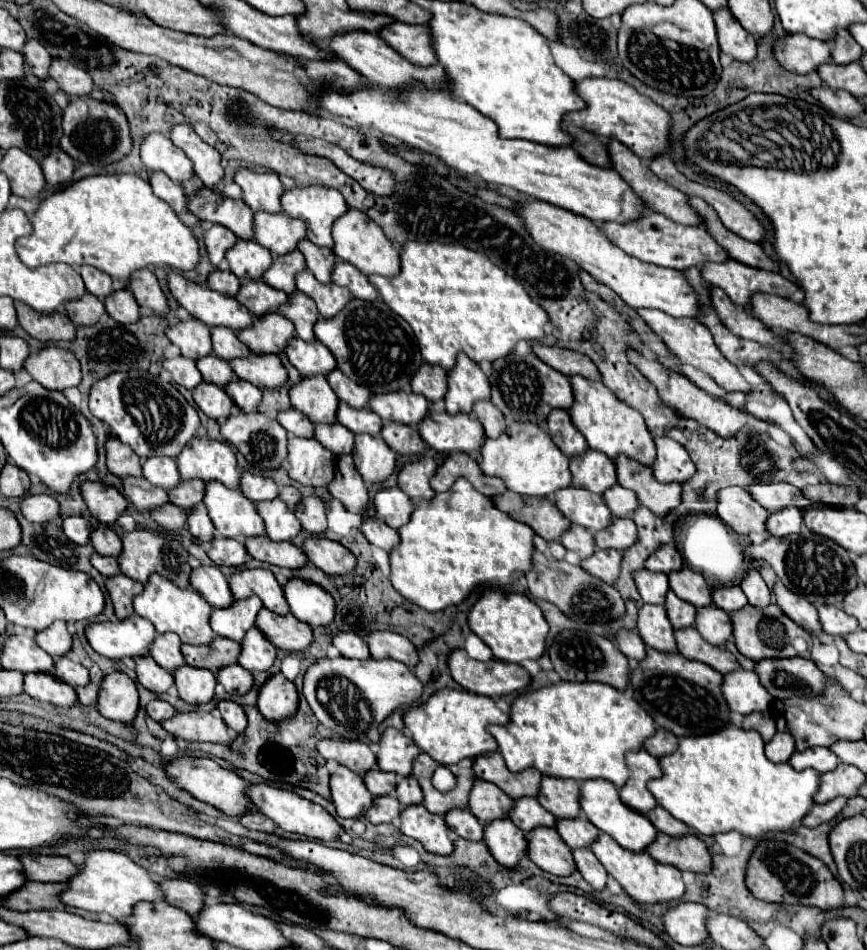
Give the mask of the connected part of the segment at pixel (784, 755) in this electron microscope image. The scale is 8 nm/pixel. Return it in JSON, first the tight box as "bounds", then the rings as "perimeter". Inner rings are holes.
{"bounds":[766,732,794,762],"perimeter":[[[776,732],[774,738],[766,744],[766,756],[772,762],[788,762],[788,758],[794,754],[794,738],[790,734]]]}

